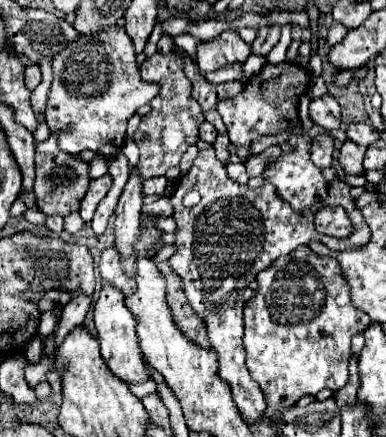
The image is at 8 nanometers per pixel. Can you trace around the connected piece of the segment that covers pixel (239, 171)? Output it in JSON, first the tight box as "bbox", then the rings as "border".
{"bbox":[227,163,247,185],"border":[[[227,163],[227,173],[233,181],[237,181],[239,185],[247,185],[247,173],[245,173],[245,165],[243,163]]]}

